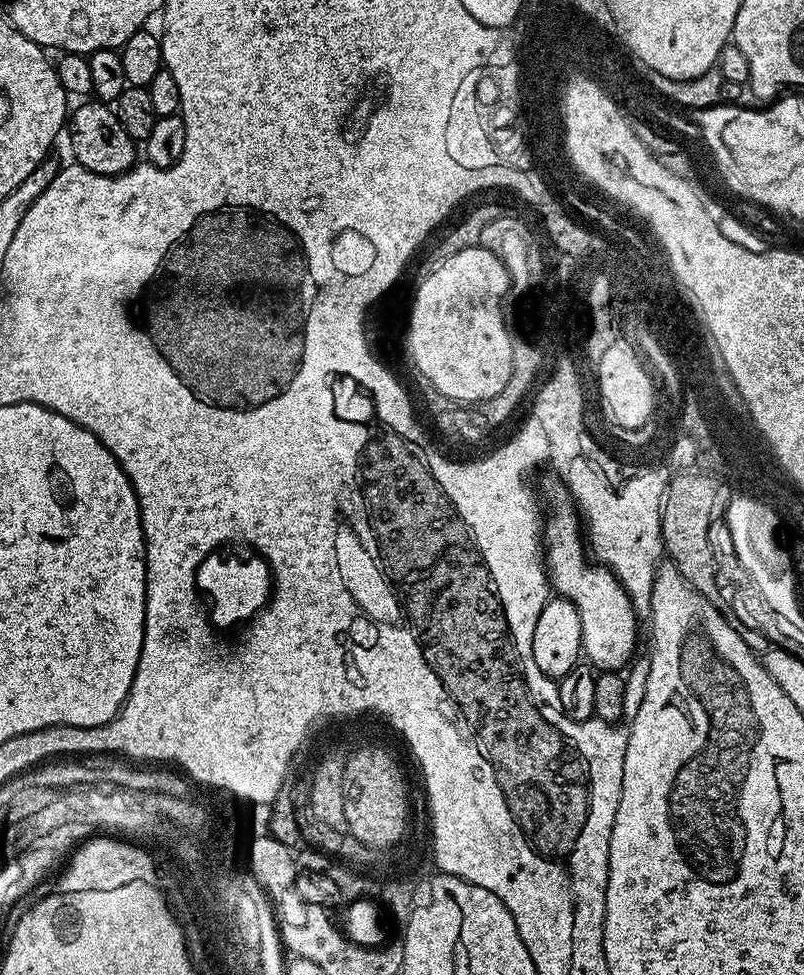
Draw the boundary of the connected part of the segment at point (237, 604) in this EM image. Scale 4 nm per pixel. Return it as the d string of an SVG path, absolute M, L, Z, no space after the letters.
M214 550L207 553L196 568L197 591L201 594L209 621L218 630L251 621L271 599L273 582L267 560L253 552L232 552L235 551Z

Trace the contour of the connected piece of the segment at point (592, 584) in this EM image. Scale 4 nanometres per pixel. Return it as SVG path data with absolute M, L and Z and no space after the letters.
M559 479L552 480L544 496L549 508L546 508L546 519L542 524L542 548L546 553L546 571L551 587L555 591L557 588L560 591L557 593L578 610L582 622L580 647L587 663L600 670L623 669L623 664L627 665L633 659L632 651L636 648L636 607L611 569L590 559L585 537L580 537L582 516L567 487Z

